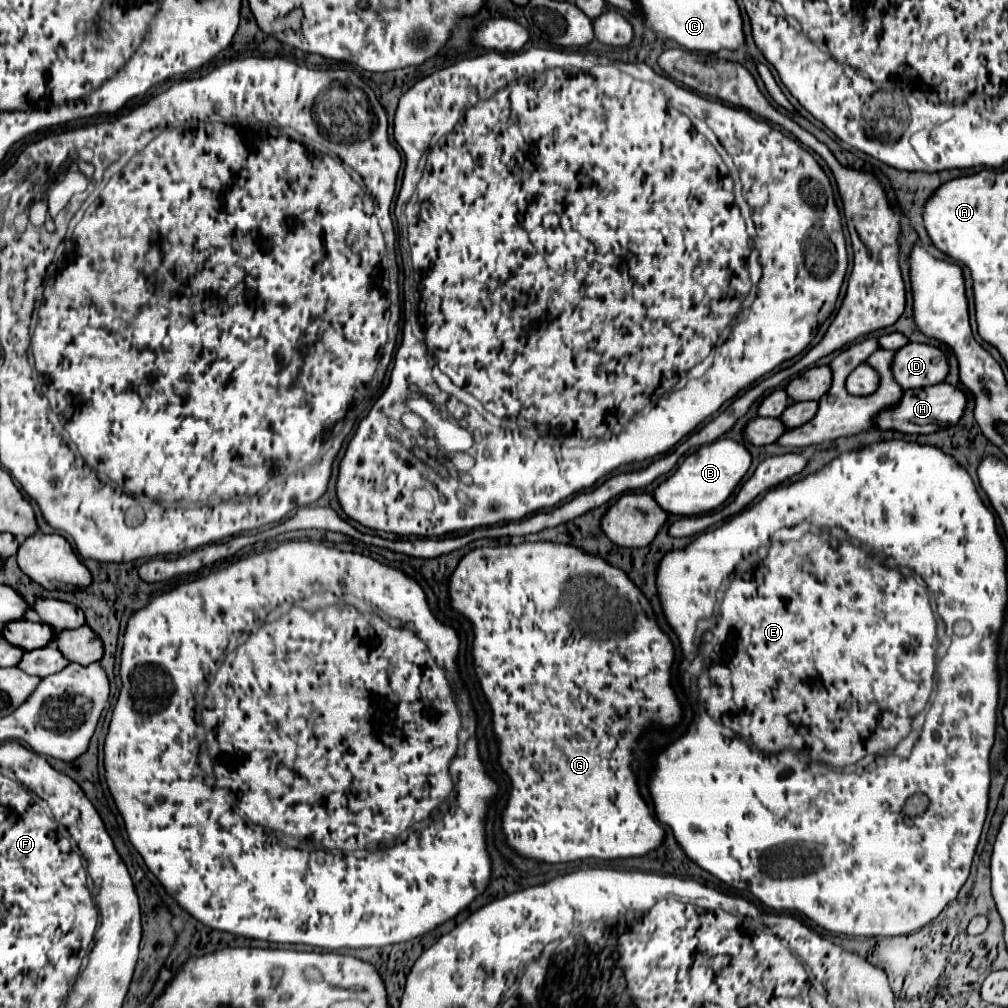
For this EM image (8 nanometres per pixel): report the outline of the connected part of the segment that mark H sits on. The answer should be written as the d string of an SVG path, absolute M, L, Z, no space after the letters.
M938 383L932 387L922 387L922 389L908 389L900 403L894 409L882 411L876 417L876 425L880 429L894 429L900 433L934 433L940 429L946 429L950 425L956 425L960 417L964 415L966 409L966 395L962 389L950 385L950 383Z

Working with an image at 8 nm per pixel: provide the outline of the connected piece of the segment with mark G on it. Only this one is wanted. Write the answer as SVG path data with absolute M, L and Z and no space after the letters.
M536 541L518 545L498 545L480 547L462 557L458 567L448 579L448 607L466 617L472 625L474 643L472 659L478 685L492 705L492 725L498 741L498 763L510 779L508 805L502 811L502 831L510 849L514 849L524 859L534 859L538 863L570 863L578 859L628 859L644 857L664 843L664 827L654 819L646 799L638 787L638 773L634 767L634 749L638 739L648 729L674 729L680 725L684 709L674 693L672 685L672 665L676 659L676 649L670 635L658 625L656 613L634 581L618 567L612 567L606 559L590 555L574 545Z

